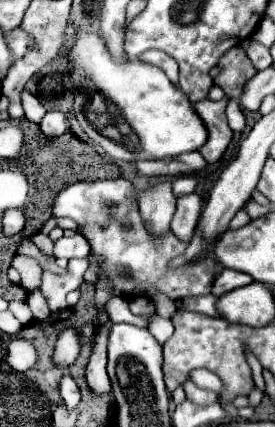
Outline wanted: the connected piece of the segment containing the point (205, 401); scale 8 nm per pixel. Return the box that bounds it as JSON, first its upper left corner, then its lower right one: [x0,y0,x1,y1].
[184,381,218,407]

